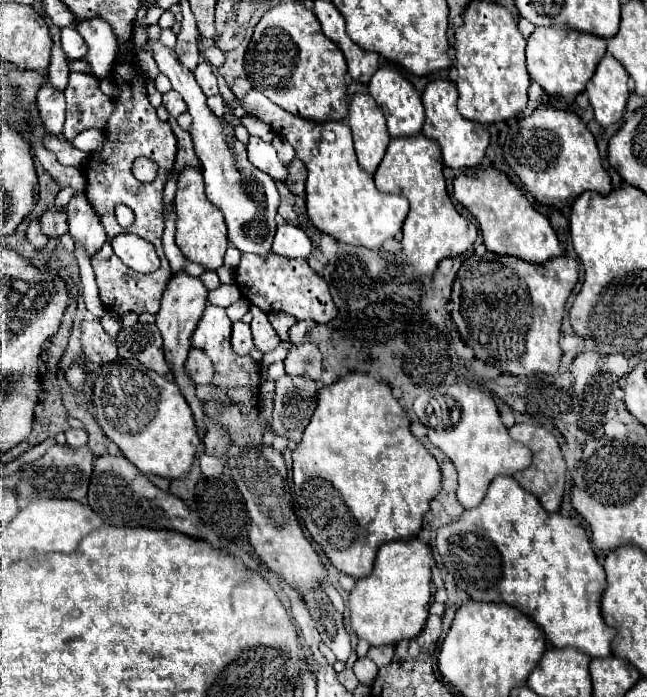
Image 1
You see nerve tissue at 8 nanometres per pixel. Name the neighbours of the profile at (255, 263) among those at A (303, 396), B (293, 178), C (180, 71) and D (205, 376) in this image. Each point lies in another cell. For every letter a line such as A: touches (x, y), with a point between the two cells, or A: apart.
A: apart
B: apart
C: touches (256, 254)
D: apart

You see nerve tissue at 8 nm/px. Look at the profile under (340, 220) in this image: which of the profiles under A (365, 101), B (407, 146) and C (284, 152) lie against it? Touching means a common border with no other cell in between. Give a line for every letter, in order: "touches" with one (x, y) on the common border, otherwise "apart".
A: touches (355, 150)
B: touches (396, 194)
C: touches (288, 142)

